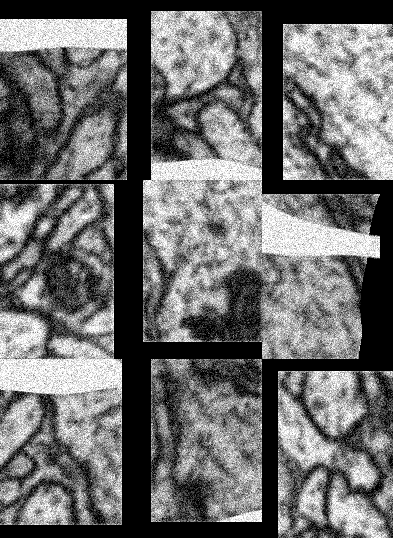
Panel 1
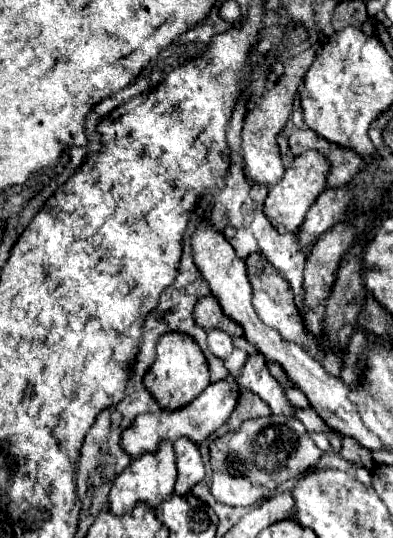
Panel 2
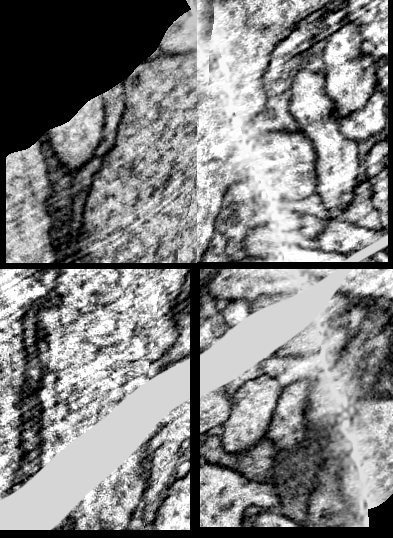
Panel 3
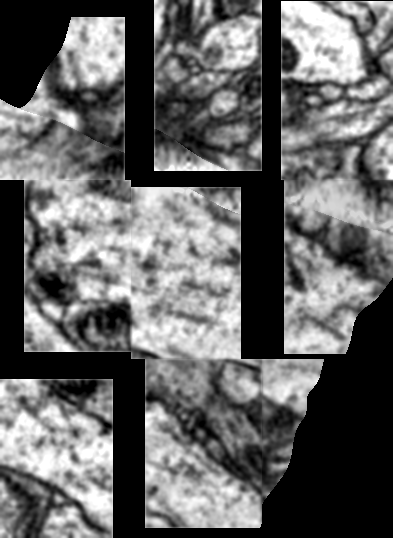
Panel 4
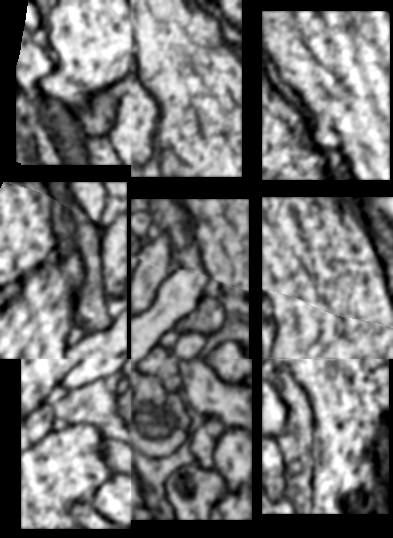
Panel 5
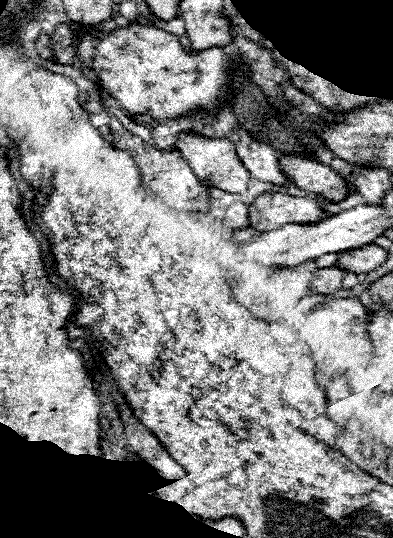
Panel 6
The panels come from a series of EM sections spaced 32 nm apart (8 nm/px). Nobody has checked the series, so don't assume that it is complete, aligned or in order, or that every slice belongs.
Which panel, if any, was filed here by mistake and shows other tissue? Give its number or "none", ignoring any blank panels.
4

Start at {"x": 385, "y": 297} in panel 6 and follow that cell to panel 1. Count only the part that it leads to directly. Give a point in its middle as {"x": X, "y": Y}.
{"x": 91, "y": 239}

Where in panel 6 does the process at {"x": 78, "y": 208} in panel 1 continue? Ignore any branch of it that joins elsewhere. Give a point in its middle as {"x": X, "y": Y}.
{"x": 364, "y": 261}

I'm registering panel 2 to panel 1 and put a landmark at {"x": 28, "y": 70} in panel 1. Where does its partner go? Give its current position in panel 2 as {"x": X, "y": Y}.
{"x": 342, "y": 236}

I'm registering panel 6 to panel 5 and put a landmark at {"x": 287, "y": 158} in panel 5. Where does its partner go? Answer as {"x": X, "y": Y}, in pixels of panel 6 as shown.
{"x": 100, "y": 288}

